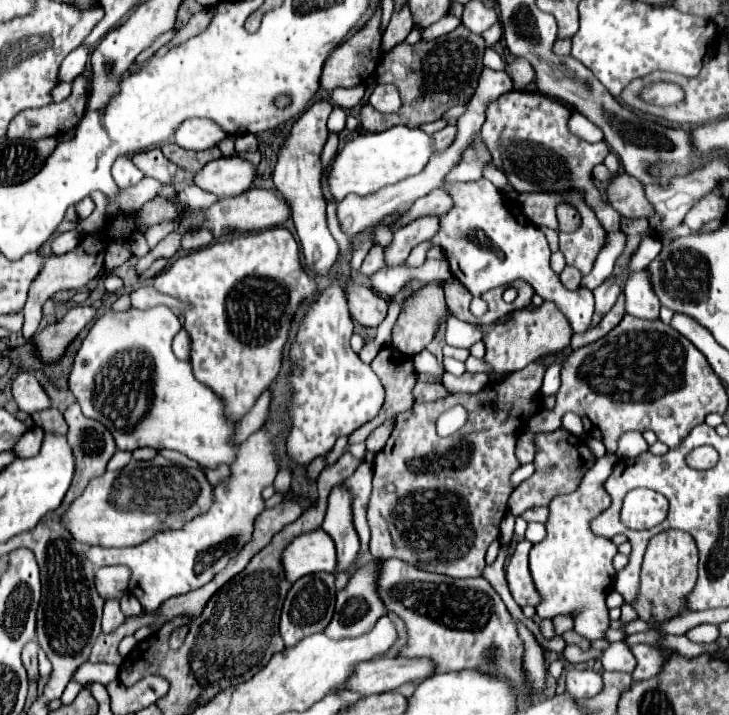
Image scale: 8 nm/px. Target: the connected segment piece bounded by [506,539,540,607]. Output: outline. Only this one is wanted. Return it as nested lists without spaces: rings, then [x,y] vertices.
[[[526,539],[518,541],[518,545],[514,547],[514,553],[510,557],[510,563],[508,563],[508,571],[506,571],[508,585],[512,585],[512,597],[520,607],[536,606],[540,603],[540,597],[536,593],[536,587],[532,585],[532,575],[528,569],[530,547],[532,547],[530,541],[526,541]]]

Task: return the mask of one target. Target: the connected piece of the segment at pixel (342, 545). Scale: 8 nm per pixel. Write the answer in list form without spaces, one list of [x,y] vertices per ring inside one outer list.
[[[340,485],[332,489],[328,497],[328,511],[322,529],[332,537],[336,545],[336,573],[352,573],[356,553],[360,549],[358,535],[352,525],[352,495]]]

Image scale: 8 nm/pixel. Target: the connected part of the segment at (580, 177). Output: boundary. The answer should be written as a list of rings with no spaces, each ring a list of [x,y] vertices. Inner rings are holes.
[[[508,91],[500,99],[488,103],[480,137],[492,153],[492,163],[508,177],[508,183],[516,191],[582,189],[588,205],[594,207],[606,233],[618,231],[622,221],[620,213],[614,211],[606,201],[600,201],[600,193],[592,181],[592,169],[604,161],[610,149],[604,141],[592,145],[574,137],[566,125],[568,117],[570,111],[552,97],[538,91]]]

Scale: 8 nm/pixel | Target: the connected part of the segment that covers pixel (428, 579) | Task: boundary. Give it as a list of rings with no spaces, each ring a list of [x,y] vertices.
[[[380,559],[378,565],[380,581],[376,585],[376,593],[380,593],[384,607],[390,613],[396,613],[408,629],[408,641],[400,649],[398,657],[428,657],[430,661],[436,661],[436,671],[480,669],[480,673],[500,673],[500,677],[516,681],[516,689],[520,689],[520,695],[524,695],[524,677],[520,677],[524,641],[520,641],[520,635],[516,633],[516,623],[508,613],[504,601],[484,577],[452,579],[446,575],[420,571],[400,559]]]

